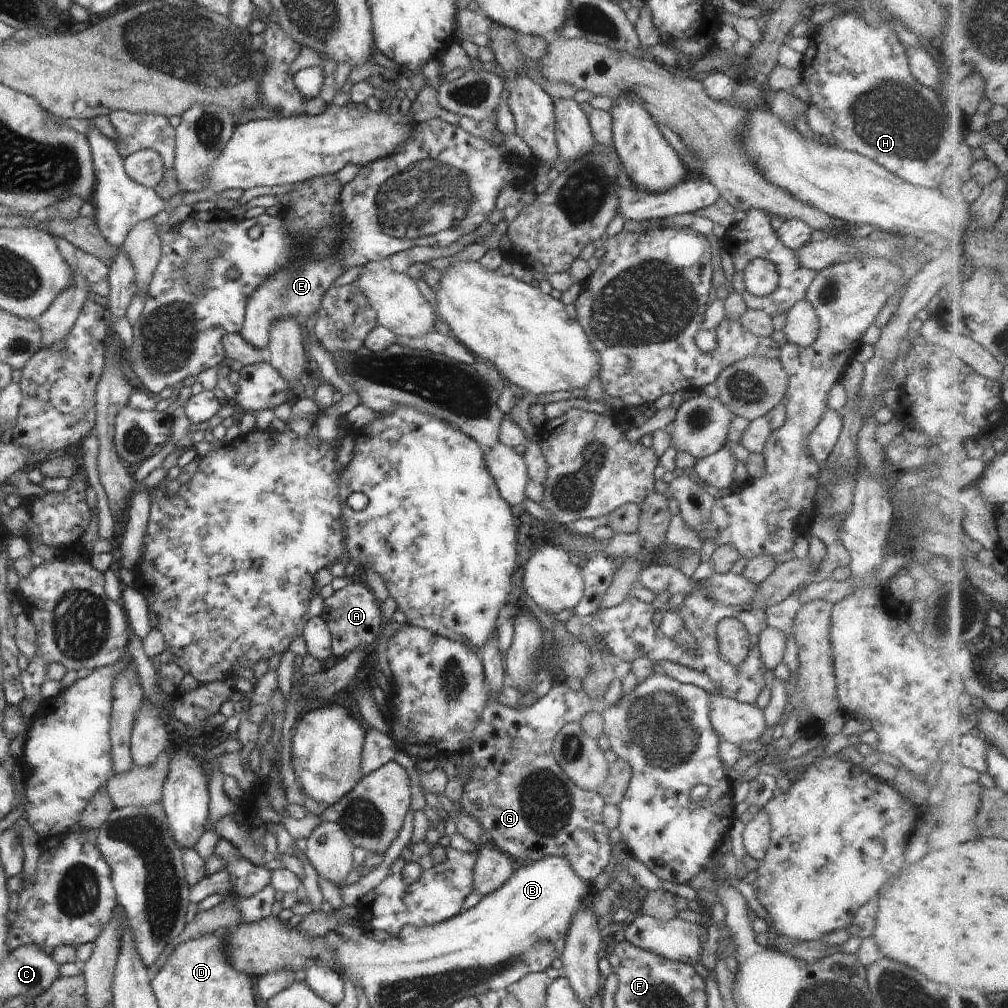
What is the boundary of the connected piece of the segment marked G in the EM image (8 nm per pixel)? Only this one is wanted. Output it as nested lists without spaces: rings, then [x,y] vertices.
[[[556,684],[546,696],[532,706],[512,710],[498,702],[488,702],[474,728],[473,744],[470,744],[472,776],[459,793],[457,807],[476,821],[488,834],[501,852],[510,856],[518,865],[526,860],[541,860],[544,856],[564,856],[572,870],[580,878],[593,883],[601,883],[604,871],[610,865],[612,846],[609,829],[602,824],[601,813],[604,800],[596,791],[580,790],[562,772],[554,759],[553,742],[560,730],[568,724],[579,723],[588,712],[598,712],[604,708],[603,696],[598,700],[590,698],[584,688],[574,691],[567,685]]]

